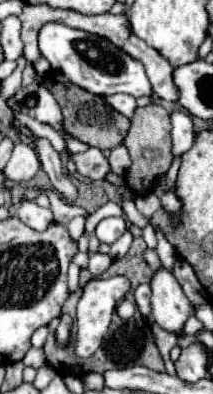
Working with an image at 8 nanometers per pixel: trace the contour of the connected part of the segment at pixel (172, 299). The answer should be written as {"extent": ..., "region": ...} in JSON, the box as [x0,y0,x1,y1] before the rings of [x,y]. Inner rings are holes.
{"extent":[152,268,192,336],"region":[[[160,268],[152,282],[152,314],[156,324],[172,334],[184,336],[182,328],[192,314],[190,300],[182,292],[182,286],[174,278],[174,274],[166,268]]]}

